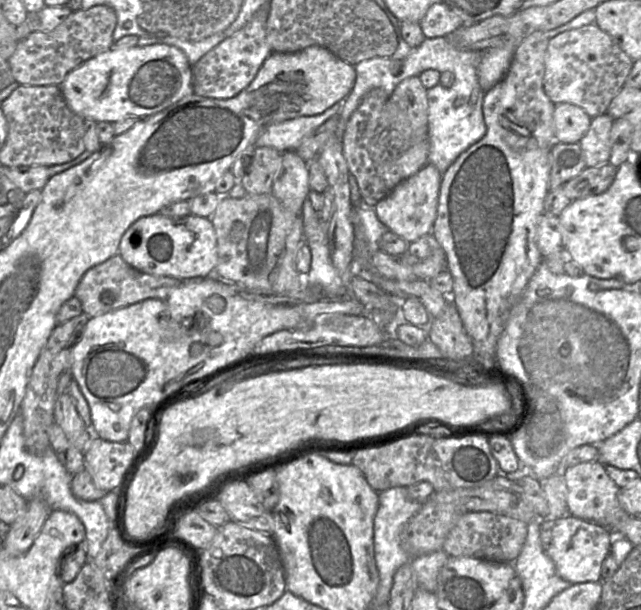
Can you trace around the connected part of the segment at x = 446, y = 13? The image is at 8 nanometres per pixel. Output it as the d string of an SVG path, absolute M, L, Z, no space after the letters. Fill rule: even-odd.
M443 3L431 5L418 24L425 38L445 37L464 25L462 19Z

